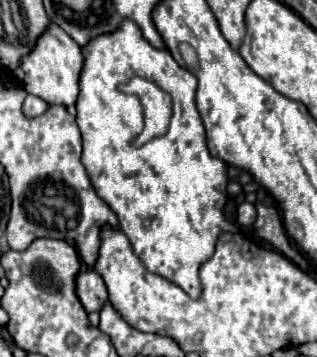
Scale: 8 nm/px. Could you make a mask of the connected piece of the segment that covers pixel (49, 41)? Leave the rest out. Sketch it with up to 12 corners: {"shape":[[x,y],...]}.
{"shape":[[56,24],[20,62],[22,86],[76,104],[82,48]]}

